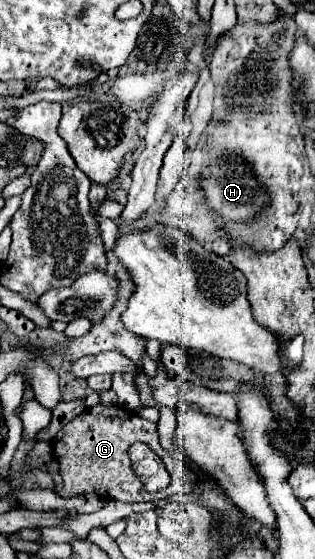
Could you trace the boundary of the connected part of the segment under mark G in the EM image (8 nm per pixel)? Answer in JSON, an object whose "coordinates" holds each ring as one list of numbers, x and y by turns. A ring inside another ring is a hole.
{"coordinates":[[118,405,94,406,78,414,74,420,64,424,56,438,52,440,54,458,60,464,60,476,64,480,64,488,60,490,60,496,76,496,76,494,98,494,100,498,108,500,120,500,120,502,152,502,158,498,168,498,176,492,190,492,192,490,192,466,184,466,182,460,174,458,160,446,156,424,138,416,136,412,124,410],[144,440,150,444,150,448,164,460,168,474,170,474,170,486,160,492,146,492,142,482,136,478,136,474,130,468,128,448]]}

